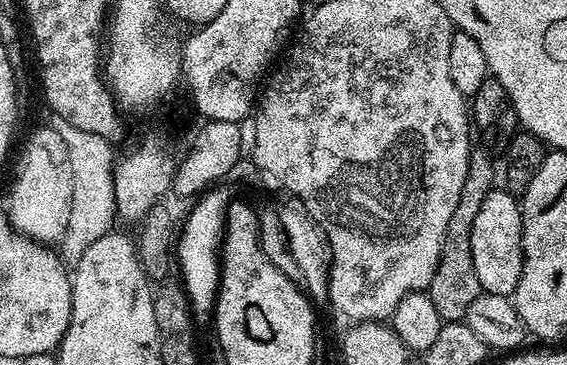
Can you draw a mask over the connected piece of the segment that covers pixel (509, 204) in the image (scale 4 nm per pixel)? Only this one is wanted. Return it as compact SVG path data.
M502 187L491 189L480 203L476 219L472 219L470 250L483 294L507 298L513 295L520 283L522 270L522 206L515 194L506 192Z

